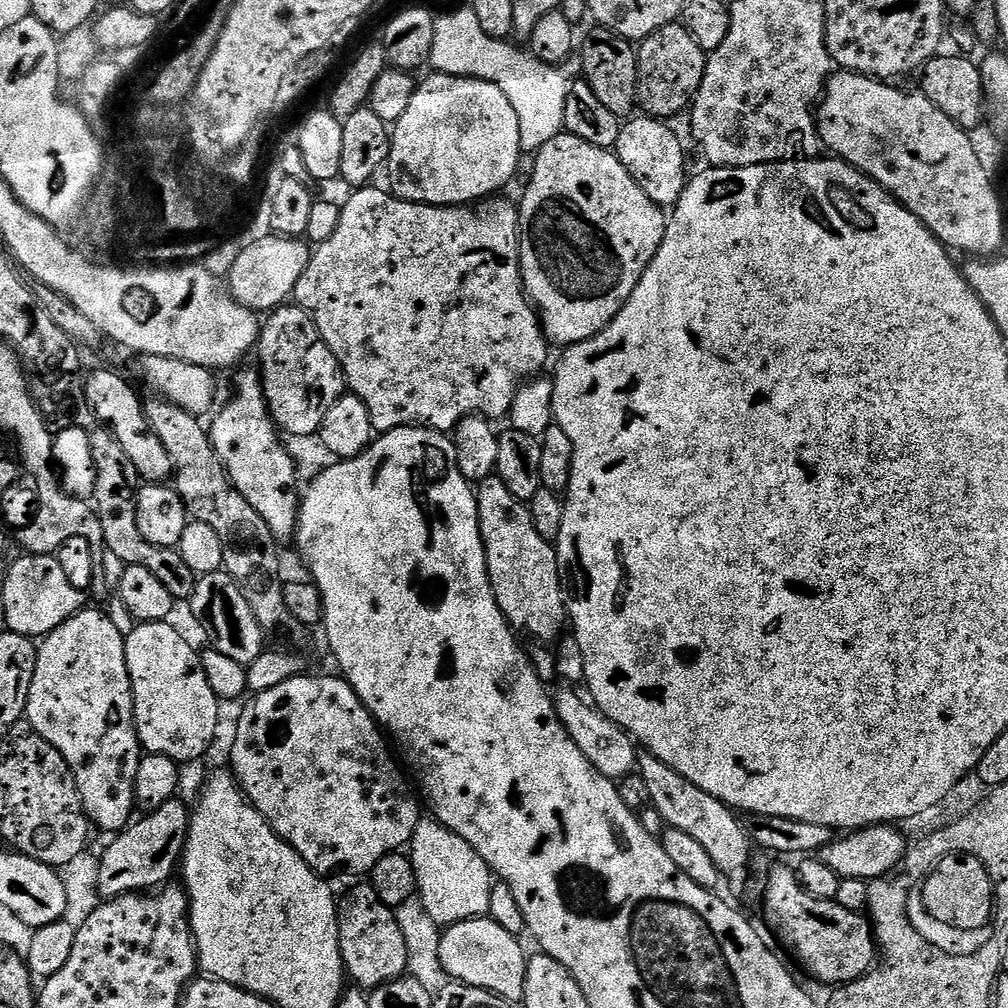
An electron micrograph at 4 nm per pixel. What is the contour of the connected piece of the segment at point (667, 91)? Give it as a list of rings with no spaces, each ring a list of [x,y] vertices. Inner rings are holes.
[[[677,22],[662,26],[645,40],[639,41],[637,58],[636,99],[639,107],[653,118],[669,118],[687,109],[702,86],[706,53],[690,38],[683,24]]]

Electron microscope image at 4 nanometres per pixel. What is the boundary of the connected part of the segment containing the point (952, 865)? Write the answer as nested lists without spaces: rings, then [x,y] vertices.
[[[957,854],[940,860],[938,867],[923,881],[924,904],[936,912],[936,920],[948,928],[961,928],[964,932],[976,932],[990,924],[994,910],[992,879],[986,866],[977,856]]]

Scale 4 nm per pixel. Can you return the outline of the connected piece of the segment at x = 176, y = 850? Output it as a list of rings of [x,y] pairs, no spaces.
[[[173,798],[158,806],[158,810],[141,817],[140,821],[137,819],[129,823],[113,839],[116,841],[107,845],[104,856],[99,859],[97,890],[101,897],[144,894],[167,885],[173,879],[172,871],[175,868],[177,871],[181,863],[184,843],[188,837],[189,805],[184,805],[180,798]]]

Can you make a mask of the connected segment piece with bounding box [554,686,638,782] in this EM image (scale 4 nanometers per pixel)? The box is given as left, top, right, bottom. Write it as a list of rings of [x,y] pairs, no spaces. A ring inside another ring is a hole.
[[[560,686],[554,692],[556,717],[562,722],[566,734],[586,754],[586,758],[602,775],[613,782],[619,782],[626,776],[633,775],[638,755],[637,745],[624,729],[619,728],[612,719],[604,715],[599,708],[593,706],[583,695],[579,696],[572,686]]]

